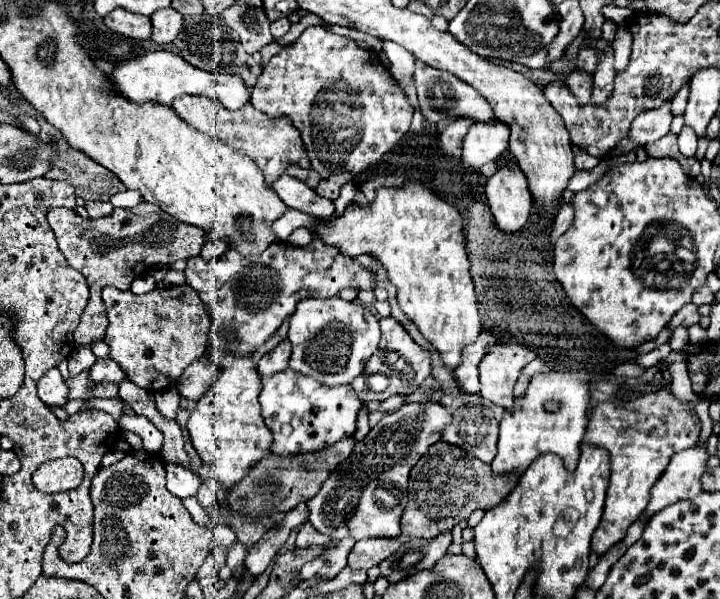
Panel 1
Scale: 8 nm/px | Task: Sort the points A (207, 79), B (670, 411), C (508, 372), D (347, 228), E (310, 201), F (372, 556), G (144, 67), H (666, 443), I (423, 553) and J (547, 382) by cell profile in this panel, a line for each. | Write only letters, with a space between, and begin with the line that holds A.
A G
B H
C
D
E
F
I
J

